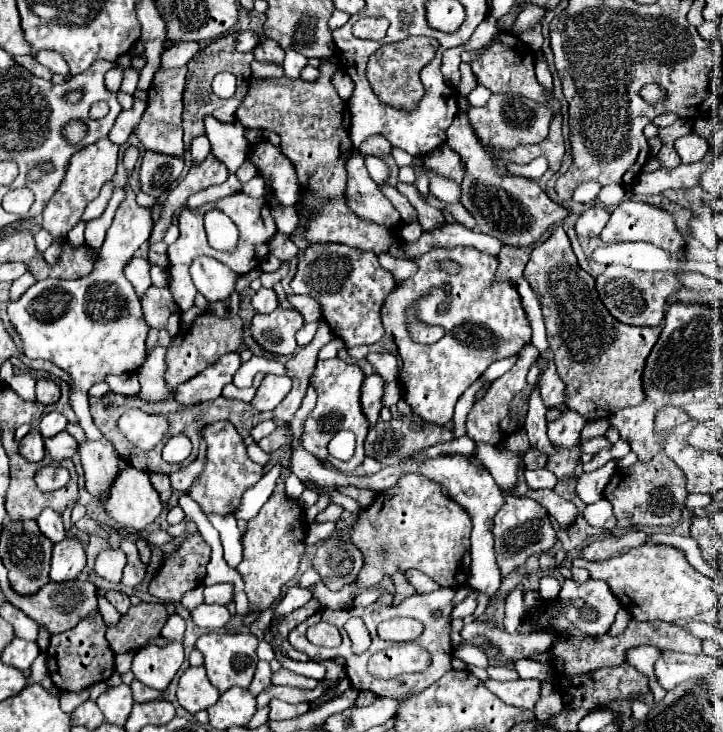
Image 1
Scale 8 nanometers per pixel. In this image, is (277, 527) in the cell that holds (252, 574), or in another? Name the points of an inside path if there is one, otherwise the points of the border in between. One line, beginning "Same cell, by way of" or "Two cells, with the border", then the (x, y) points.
Same cell, by way of (260, 564)

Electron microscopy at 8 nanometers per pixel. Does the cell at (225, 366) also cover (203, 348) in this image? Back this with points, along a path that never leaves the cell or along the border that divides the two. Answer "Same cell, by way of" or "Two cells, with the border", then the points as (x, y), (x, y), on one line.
Two cells, with the border (175, 392), (179, 384), (193, 379), (193, 376), (203, 372), (206, 367), (209, 367), (209, 364), (214, 364), (221, 356), (239, 351)

